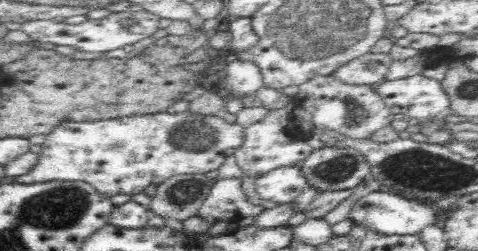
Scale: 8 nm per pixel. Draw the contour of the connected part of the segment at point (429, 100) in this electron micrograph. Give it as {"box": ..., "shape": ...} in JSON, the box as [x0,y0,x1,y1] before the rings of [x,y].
{"box":[376,75,454,146],"shape":[[[410,75],[405,79],[395,79],[395,81],[381,83],[376,92],[379,93],[381,99],[385,101],[385,105],[395,117],[423,120],[419,125],[421,126],[421,133],[427,136],[429,144],[445,146],[447,145],[446,142],[453,138],[453,134],[441,131],[439,125],[433,124],[435,119],[441,120],[447,115],[454,115],[450,111],[448,95],[441,89],[441,85],[435,79],[427,79],[424,75]]]}

